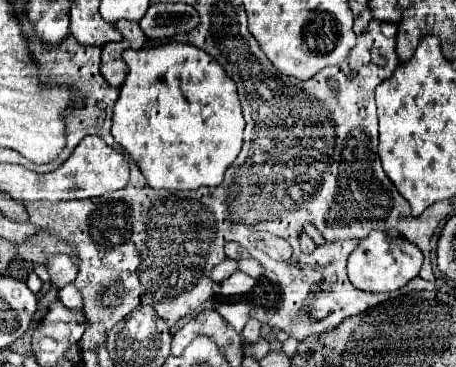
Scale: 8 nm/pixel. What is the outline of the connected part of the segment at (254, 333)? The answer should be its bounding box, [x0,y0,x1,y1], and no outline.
[242,318,262,342]

